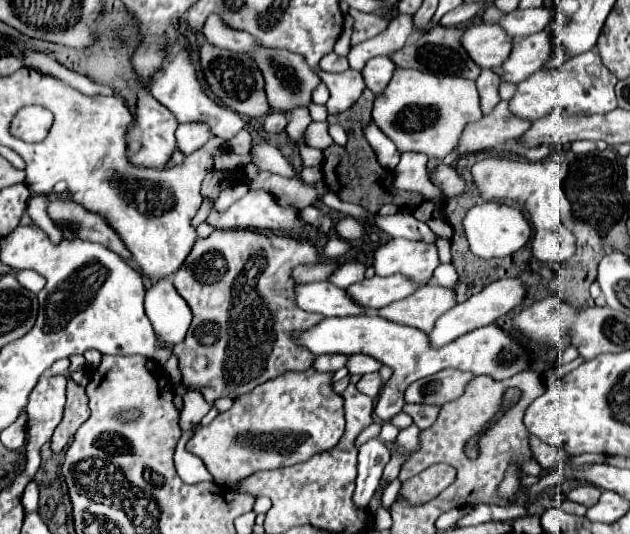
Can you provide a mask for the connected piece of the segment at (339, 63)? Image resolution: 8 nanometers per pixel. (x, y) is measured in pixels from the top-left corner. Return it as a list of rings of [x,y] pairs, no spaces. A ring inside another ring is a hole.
[[[331,52],[331,54],[327,54],[327,56],[321,58],[319,68],[325,70],[325,72],[343,72],[343,70],[349,68],[349,64],[347,64],[347,58],[341,58],[335,52]]]

